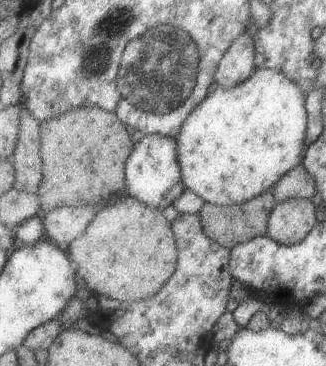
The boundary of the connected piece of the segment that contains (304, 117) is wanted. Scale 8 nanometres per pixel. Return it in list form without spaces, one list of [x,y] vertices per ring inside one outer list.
[[[256,69],[248,81],[232,89],[214,86],[210,95],[186,119],[177,137],[178,159],[187,189],[216,206],[246,203],[272,191],[286,173],[303,163],[308,145],[308,120],[307,93],[278,70]]]

